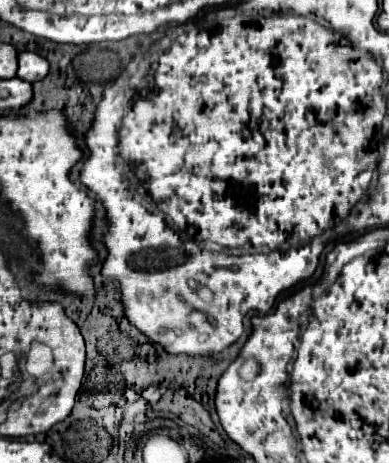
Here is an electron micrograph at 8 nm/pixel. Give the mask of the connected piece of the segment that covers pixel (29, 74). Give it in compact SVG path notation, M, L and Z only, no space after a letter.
M24 50L18 54L18 78L26 82L42 80L48 74L48 62L36 52Z

